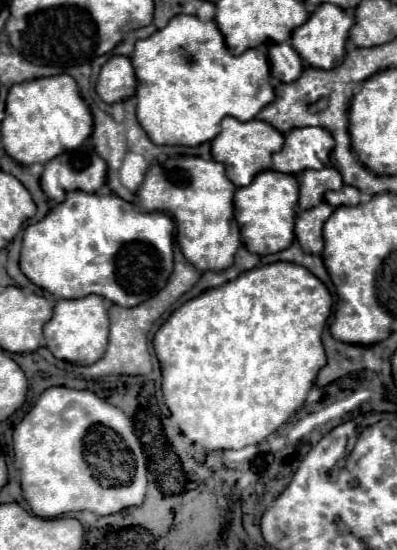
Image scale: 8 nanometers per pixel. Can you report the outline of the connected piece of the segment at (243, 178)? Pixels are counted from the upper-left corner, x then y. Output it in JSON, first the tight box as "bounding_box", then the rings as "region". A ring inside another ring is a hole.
{"bounding_box":[211,118,283,186],"region":[[[225,118],[221,122],[221,132],[211,142],[211,154],[217,162],[225,164],[227,178],[235,186],[247,186],[259,172],[271,168],[271,156],[279,152],[281,146],[283,146],[283,134],[275,130],[271,124],[263,120],[239,122],[235,118]]]}

